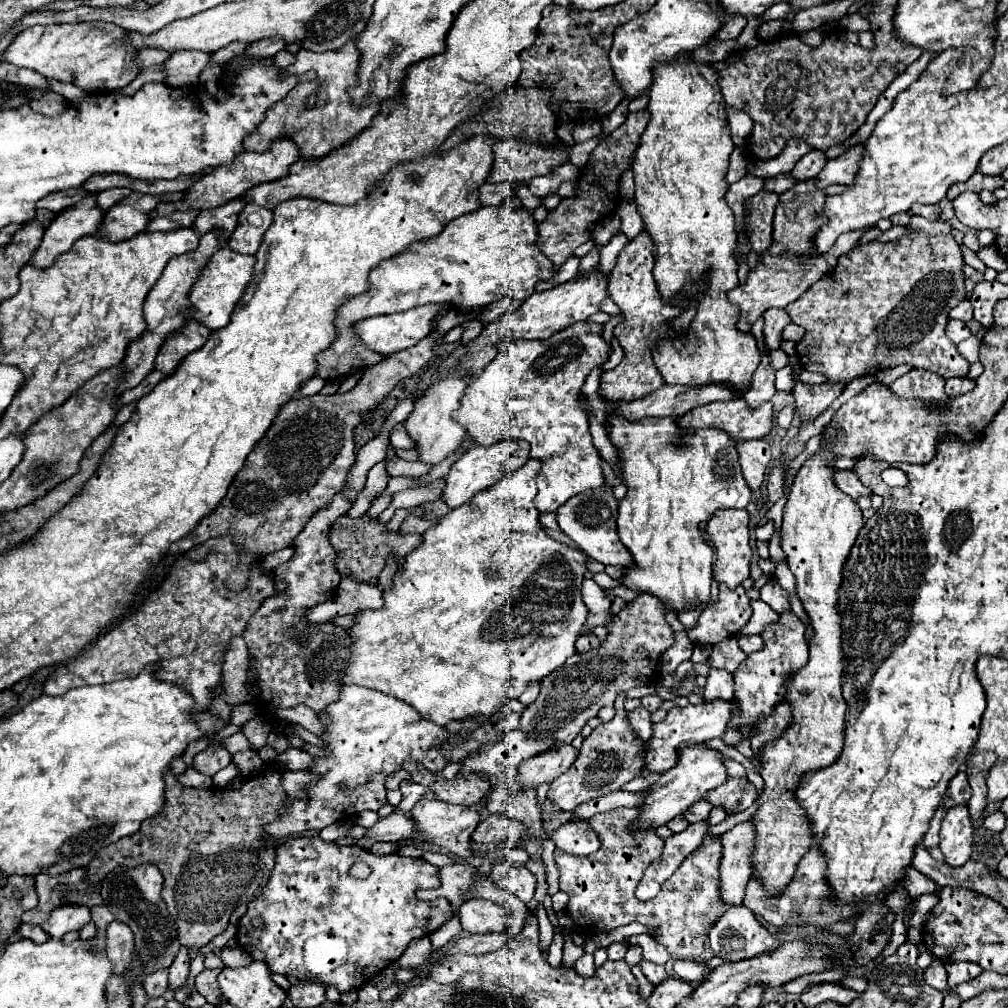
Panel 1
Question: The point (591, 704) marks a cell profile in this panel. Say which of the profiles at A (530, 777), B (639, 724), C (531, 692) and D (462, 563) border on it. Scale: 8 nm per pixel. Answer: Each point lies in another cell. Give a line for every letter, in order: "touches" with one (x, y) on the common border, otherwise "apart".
A: touches (539, 752)
B: apart
C: touches (537, 696)
D: touches (559, 667)

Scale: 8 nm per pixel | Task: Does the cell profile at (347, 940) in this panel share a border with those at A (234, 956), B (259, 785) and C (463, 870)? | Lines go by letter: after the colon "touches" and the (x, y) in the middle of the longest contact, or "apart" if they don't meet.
A: touches (246, 951)
B: touches (268, 879)
C: touches (433, 888)

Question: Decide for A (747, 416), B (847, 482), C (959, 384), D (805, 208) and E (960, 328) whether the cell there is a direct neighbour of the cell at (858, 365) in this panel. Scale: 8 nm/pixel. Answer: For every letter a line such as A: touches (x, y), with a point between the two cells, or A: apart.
A: apart
B: apart
C: touches (955, 376)
D: touches (822, 277)
E: touches (947, 334)

